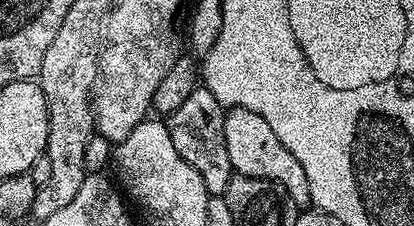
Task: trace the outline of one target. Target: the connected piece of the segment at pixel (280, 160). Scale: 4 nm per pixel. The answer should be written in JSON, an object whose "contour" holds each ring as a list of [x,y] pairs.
{"contour":[[[229,107],[224,113],[224,136],[226,153],[230,153],[230,165],[235,174],[269,179],[286,192],[289,200],[292,198],[297,203],[297,208],[304,209],[312,203],[306,169],[302,169],[302,165],[298,165],[298,157],[278,141],[278,133],[270,129],[266,117],[245,107]]]}

